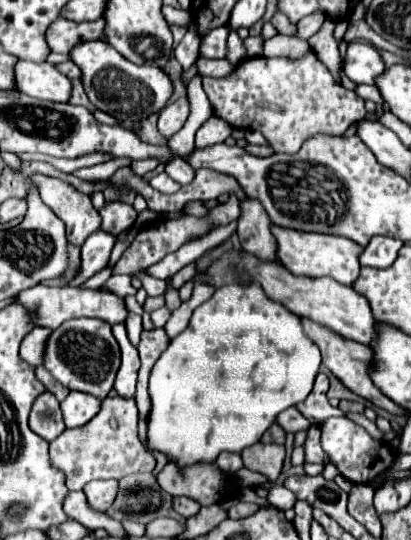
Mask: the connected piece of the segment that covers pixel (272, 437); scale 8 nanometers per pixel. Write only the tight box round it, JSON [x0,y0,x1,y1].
[260,424,284,444]

